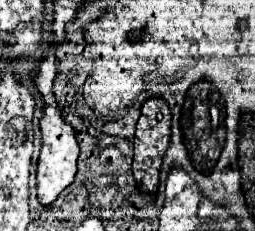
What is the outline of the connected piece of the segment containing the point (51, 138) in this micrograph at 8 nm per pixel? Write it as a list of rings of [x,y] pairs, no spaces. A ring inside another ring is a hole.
[[[54,100],[48,102],[48,108],[52,108],[52,110],[50,112],[44,112],[44,116],[40,120],[40,128],[42,128],[42,150],[40,150],[38,172],[36,172],[38,200],[44,206],[50,206],[56,200],[56,196],[74,180],[76,160],[78,160],[78,142],[76,142],[74,128],[70,128],[68,122],[64,122],[62,112],[56,106]]]

